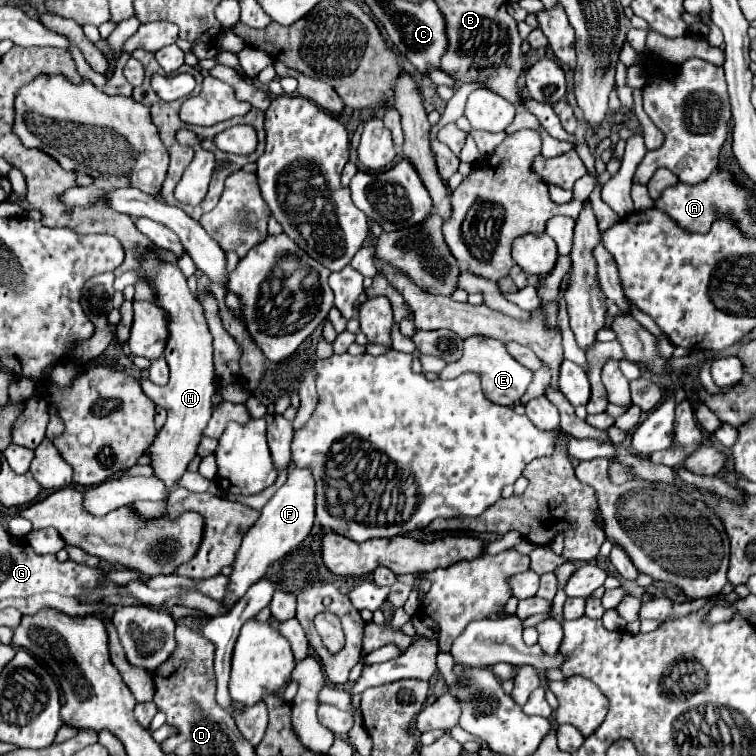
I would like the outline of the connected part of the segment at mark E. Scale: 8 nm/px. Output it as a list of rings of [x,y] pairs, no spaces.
[[[471,336],[465,340],[465,352],[463,352],[463,358],[459,362],[453,362],[453,364],[447,364],[437,376],[441,380],[449,380],[449,378],[455,378],[463,372],[475,372],[481,376],[481,382],[483,382],[483,392],[489,400],[497,402],[497,404],[505,404],[505,406],[513,406],[515,402],[521,400],[521,396],[525,394],[531,378],[533,378],[533,372],[529,372],[525,366],[517,364],[517,360],[513,360],[513,356],[509,356],[505,344],[501,340],[495,340],[495,338],[487,338],[487,336]]]

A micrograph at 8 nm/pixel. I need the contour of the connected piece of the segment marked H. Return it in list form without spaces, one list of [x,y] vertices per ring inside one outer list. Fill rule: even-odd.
[[[147,250],[141,258],[141,268],[125,272],[115,278],[113,288],[123,292],[125,286],[135,286],[139,280],[147,280],[153,284],[157,292],[157,306],[165,310],[169,320],[169,340],[165,346],[165,360],[171,368],[171,380],[167,386],[155,386],[149,380],[141,380],[143,392],[155,404],[167,410],[167,422],[163,430],[157,434],[153,444],[149,446],[153,456],[153,470],[157,478],[165,482],[171,490],[181,474],[187,470],[187,464],[193,460],[197,444],[203,436],[203,430],[211,418],[213,404],[211,398],[215,394],[215,376],[213,376],[213,348],[211,348],[211,332],[207,328],[201,302],[187,288],[187,278],[179,270],[177,262],[165,262],[155,250]],[[193,358],[193,362],[191,362]]]

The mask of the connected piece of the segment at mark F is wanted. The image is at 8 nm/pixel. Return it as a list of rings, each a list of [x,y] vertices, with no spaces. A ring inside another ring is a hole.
[[[295,468],[289,472],[287,482],[271,496],[271,500],[263,506],[259,520],[247,530],[243,536],[243,544],[237,550],[235,562],[233,562],[233,572],[229,576],[227,584],[227,594],[223,598],[223,608],[231,610],[241,596],[253,586],[257,580],[265,578],[267,570],[285,554],[295,550],[311,532],[315,522],[315,482],[313,476],[307,468]]]

